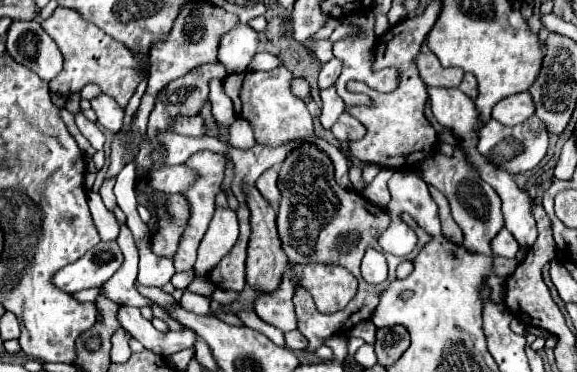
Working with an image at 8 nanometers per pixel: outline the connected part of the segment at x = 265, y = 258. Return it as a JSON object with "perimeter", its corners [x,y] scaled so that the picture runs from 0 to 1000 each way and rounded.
{"perimeter":[[[423,495],[419,511],[426,527],[426,548],[433,559],[433,608],[437,608],[437,629],[433,629],[433,651],[430,651],[430,694],[426,694],[426,763],[447,790],[475,785],[485,769],[489,737],[492,737],[496,710],[499,710],[499,694],[492,688],[485,640],[482,640],[478,570],[458,538],[458,527],[447,516],[447,505],[440,495],[433,495],[433,500]]]}

